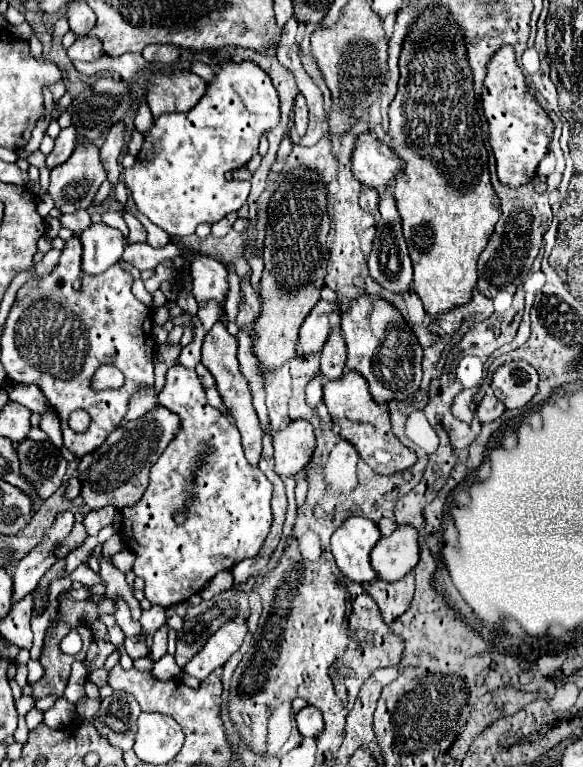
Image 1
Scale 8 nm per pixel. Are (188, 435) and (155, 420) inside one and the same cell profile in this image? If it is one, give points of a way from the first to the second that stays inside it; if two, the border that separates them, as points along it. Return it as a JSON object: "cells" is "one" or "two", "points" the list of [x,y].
{"cells":"two","points":[[149,477],[152,465],[156,464],[156,461],[167,449],[171,440],[175,439],[176,433],[180,430],[179,416],[168,408],[158,405]]}

